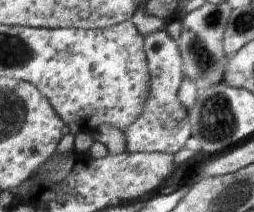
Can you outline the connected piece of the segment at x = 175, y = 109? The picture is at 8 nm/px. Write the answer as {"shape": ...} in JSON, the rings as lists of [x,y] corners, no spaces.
{"shape":[[[162,28],[144,38],[145,53],[148,54],[149,95],[141,115],[125,129],[126,151],[128,153],[164,153],[176,154],[184,148],[190,138],[189,111],[182,106],[178,96],[182,80],[182,58],[176,42],[168,36],[168,30]]]}

